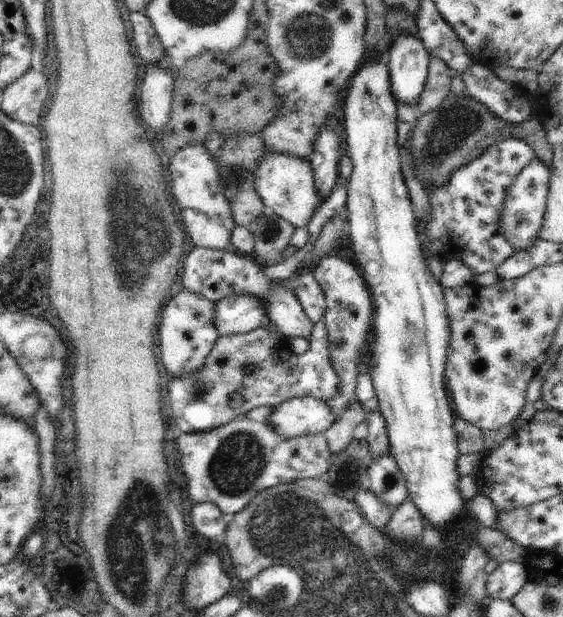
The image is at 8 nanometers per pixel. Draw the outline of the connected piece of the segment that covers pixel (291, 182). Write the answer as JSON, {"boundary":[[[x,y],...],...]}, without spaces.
{"boundary":[[[266,147],[262,157],[255,172],[255,188],[266,209],[276,212],[295,228],[307,227],[312,215],[324,201],[317,192],[310,161],[284,154],[273,154],[268,152]]]}

